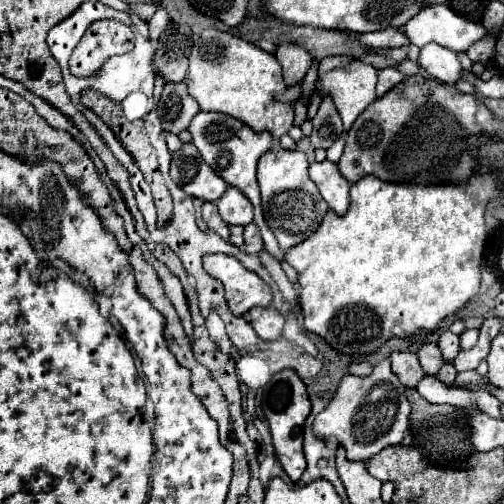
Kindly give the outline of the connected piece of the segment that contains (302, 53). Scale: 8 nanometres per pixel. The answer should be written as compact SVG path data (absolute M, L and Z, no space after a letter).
M278 42L276 58L282 64L284 82L290 88L300 84L304 80L308 68L312 66L312 56L308 54L308 50L298 48L298 46L290 44L290 42Z

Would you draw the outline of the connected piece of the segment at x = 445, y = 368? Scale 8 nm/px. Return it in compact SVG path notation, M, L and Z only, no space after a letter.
M444 363L438 374L434 375L438 380L446 385L450 385L454 382L457 375L457 371L451 363Z

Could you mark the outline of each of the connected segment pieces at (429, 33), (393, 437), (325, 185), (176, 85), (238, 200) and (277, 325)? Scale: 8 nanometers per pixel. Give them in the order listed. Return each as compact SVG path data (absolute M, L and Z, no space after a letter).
M436 4L426 6L426 10L420 10L416 16L412 16L404 26L404 34L418 48L436 42L454 52L460 52L478 42L486 34L486 28L478 22L458 16L444 4Z
M384 358L372 366L370 376L344 376L326 410L314 420L314 432L320 438L336 436L346 448L350 460L370 460L388 446L398 446L408 430L410 404L404 394L404 386L390 370L390 358Z
M324 160L320 164L314 162L314 164L310 164L310 178L318 186L326 204L338 216L344 216L350 206L350 196L348 196L350 182L346 182L346 178L342 178L338 166L330 160Z
M166 82L158 102L158 116L166 132L178 134L188 128L190 120L200 112L194 98L186 90L186 82Z
M228 186L226 192L222 194L222 198L216 202L220 216L226 224L238 224L238 226L246 226L252 222L252 206L250 200L238 192L238 188Z
M252 308L246 318L262 340L276 340L284 328L284 316L276 308Z

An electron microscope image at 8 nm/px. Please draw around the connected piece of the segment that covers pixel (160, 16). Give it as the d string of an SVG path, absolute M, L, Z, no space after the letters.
M158 8L158 10L156 10L156 14L152 16L152 20L148 22L150 38L152 38L152 40L158 40L158 36L160 36L160 34L162 34L162 30L166 28L166 24L168 24L168 14L166 14L162 8Z

